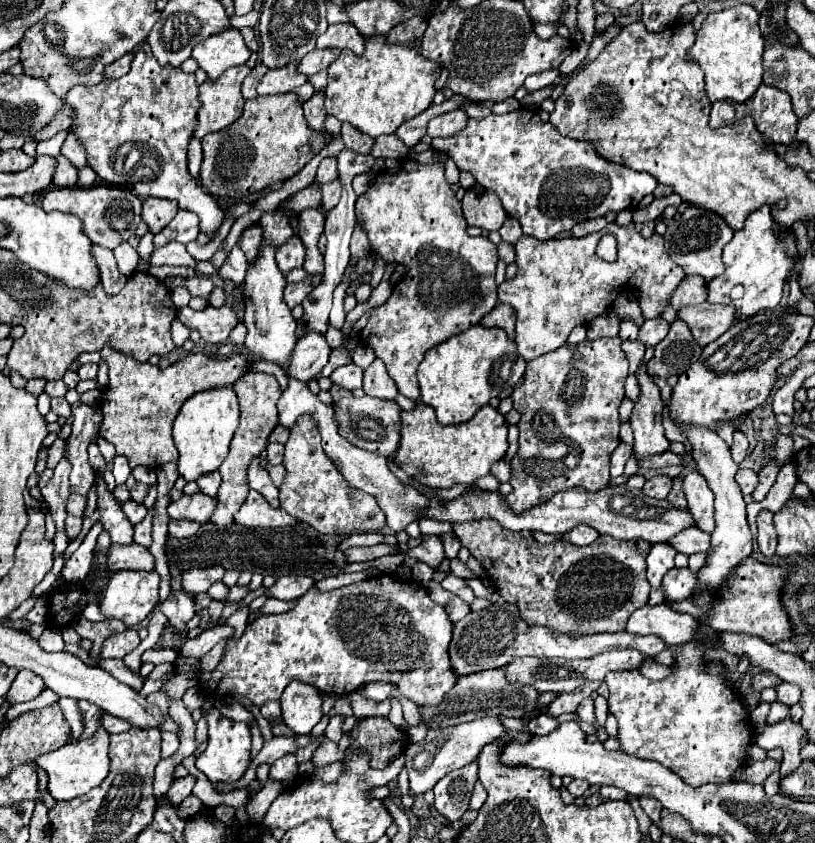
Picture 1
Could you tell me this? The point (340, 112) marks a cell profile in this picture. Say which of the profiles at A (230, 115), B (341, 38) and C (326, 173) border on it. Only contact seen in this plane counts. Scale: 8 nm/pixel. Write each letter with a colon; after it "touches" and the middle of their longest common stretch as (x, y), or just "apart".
A: apart
B: touches (353, 51)
C: apart

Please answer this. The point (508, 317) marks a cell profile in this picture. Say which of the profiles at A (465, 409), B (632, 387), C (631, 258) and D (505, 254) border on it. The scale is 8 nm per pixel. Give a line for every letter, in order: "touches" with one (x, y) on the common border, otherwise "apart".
A: touches (499, 328)
B: apart
C: touches (515, 316)
D: apart

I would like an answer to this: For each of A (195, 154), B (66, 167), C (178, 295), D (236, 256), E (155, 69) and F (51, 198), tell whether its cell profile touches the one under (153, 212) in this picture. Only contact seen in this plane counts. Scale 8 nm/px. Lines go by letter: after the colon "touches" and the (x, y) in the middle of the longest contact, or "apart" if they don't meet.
A: apart
B: apart
C: apart
D: apart
E: touches (170, 199)
F: touches (141, 211)

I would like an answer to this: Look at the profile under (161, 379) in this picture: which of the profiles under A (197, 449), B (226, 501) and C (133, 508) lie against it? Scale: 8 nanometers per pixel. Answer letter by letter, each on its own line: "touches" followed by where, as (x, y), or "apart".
A: touches (179, 411)
B: touches (239, 377)
C: apart

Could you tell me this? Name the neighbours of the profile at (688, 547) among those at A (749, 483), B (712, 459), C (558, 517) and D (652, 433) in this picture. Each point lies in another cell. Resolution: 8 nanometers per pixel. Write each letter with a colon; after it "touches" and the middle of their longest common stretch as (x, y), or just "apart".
A: apart
B: touches (710, 542)
C: touches (678, 532)
D: apart

